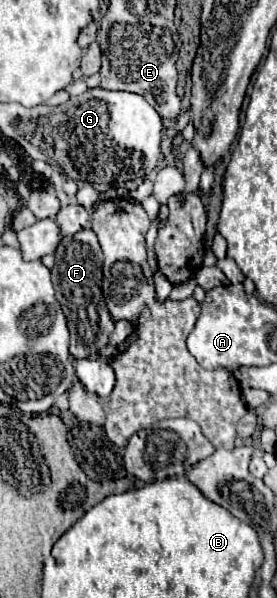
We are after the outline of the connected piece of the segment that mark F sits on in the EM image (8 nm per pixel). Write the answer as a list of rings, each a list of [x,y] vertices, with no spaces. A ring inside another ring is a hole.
[[[85,229],[85,231],[79,231],[77,235],[63,237],[55,251],[53,285],[57,291],[57,301],[61,303],[69,323],[69,333],[71,333],[69,351],[73,357],[79,357],[79,359],[85,359],[93,351],[105,357],[117,355],[117,349],[107,345],[109,333],[113,331],[113,319],[107,311],[107,305],[101,293],[101,265],[103,265],[103,251],[93,229]]]

